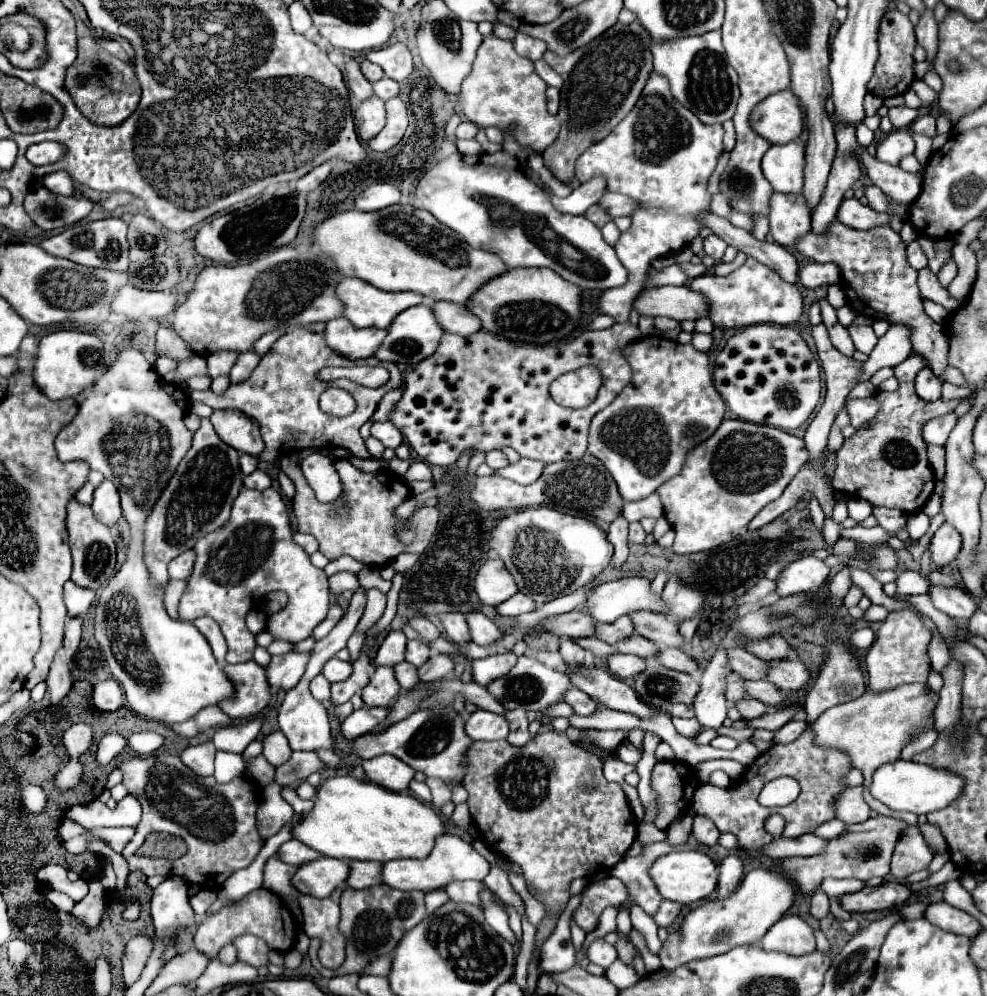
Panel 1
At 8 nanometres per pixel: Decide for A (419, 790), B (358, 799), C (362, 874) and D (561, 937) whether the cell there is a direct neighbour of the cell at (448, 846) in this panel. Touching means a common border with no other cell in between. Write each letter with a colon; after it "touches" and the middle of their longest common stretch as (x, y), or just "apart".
A: apart
B: touches (417, 858)
C: touches (382, 873)
D: apart

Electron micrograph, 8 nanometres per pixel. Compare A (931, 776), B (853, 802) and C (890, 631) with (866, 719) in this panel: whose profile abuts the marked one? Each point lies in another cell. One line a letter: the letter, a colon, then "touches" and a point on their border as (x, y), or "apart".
A: touches (883, 802)
B: touches (864, 798)
C: touches (895, 687)

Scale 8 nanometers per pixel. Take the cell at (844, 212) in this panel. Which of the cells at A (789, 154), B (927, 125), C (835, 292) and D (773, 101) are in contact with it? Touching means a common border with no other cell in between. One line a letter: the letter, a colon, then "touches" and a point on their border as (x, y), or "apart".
A: apart
B: apart
C: apart
D: apart

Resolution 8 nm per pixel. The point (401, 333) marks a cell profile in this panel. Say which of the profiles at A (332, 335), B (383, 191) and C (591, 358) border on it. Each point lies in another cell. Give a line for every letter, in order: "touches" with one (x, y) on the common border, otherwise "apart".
A: touches (382, 342)
B: apart
C: touches (433, 353)

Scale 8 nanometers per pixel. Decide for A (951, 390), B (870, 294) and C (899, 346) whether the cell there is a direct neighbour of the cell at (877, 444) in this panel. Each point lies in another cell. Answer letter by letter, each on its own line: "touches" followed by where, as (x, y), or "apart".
A: touches (951, 398)
B: touches (922, 357)
C: touches (903, 360)

